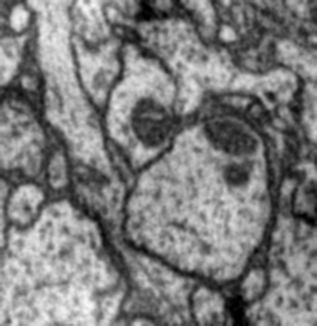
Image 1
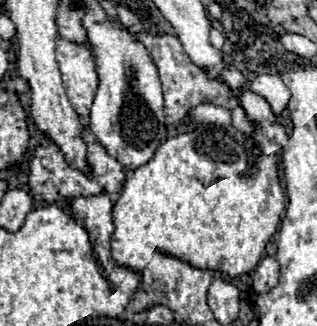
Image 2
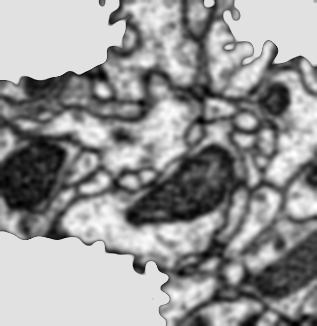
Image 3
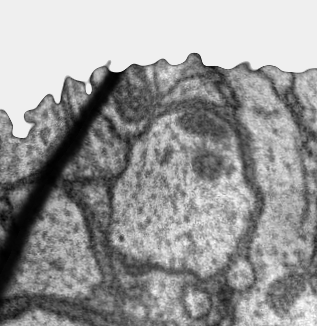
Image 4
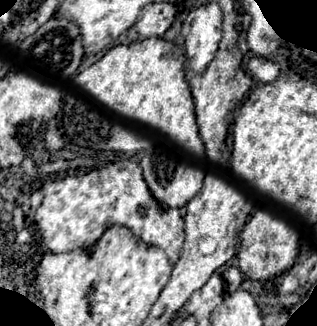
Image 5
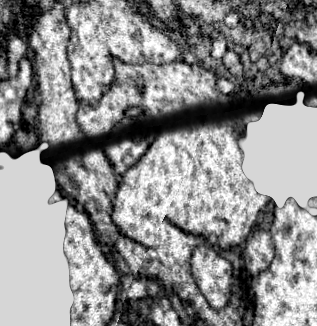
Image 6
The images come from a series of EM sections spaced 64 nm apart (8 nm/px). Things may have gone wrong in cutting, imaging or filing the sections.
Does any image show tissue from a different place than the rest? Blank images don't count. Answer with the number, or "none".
3

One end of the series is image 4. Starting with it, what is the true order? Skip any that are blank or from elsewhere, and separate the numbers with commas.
4, 2, 1, 6, 5

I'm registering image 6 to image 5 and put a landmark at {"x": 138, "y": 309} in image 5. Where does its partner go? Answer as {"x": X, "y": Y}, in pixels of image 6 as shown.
{"x": 78, "y": 57}

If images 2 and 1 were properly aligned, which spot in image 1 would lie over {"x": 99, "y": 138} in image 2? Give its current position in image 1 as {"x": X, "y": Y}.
{"x": 113, "y": 129}

